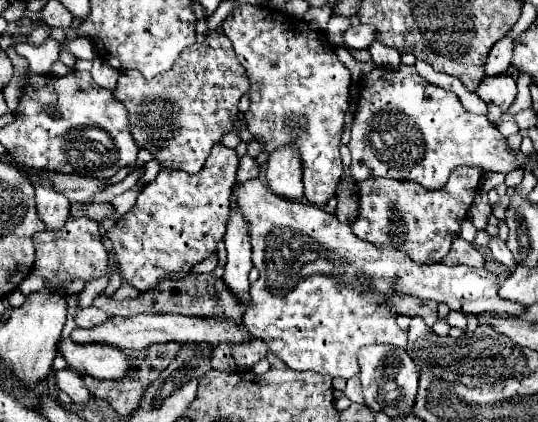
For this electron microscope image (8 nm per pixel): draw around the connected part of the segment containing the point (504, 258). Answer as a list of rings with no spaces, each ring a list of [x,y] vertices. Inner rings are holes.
[[[492,238],[490,244],[488,244],[488,248],[490,248],[490,252],[492,252],[492,258],[498,260],[500,264],[504,264],[508,270],[514,270],[514,268],[516,268],[516,260],[514,260],[512,252],[508,250],[506,244],[500,244],[500,246],[498,246],[498,238]]]

